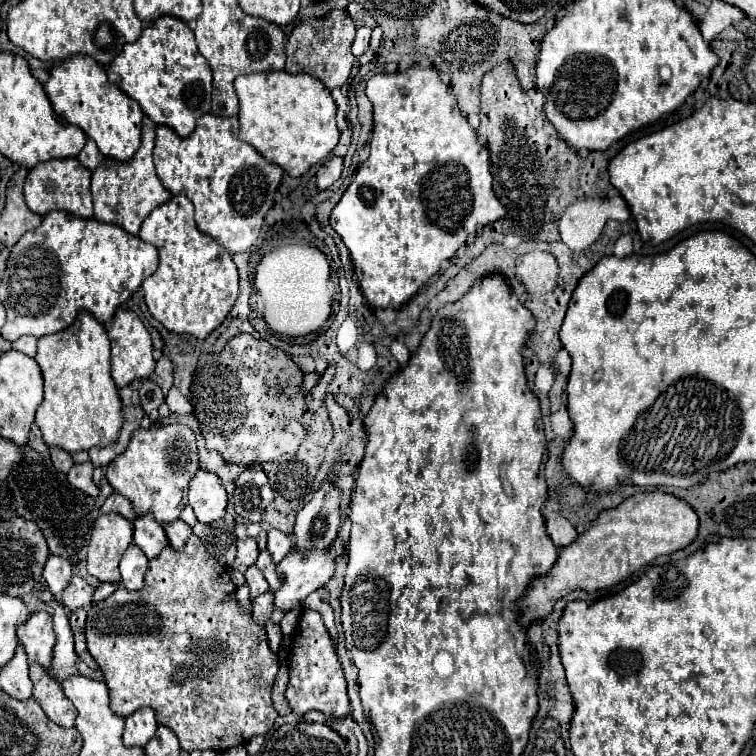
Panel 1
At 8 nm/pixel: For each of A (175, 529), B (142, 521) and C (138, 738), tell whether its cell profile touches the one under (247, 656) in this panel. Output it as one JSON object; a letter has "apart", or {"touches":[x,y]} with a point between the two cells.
{"A":{"touches":[183,546]},"B":{"touches":[159,552]},"C":{"touches":[145,707]}}

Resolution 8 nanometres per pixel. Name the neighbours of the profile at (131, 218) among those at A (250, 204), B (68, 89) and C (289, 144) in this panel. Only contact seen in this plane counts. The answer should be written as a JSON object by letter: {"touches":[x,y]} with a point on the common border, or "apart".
{"A":{"touches":[154,165]},"B":{"touches":[137,148]},"C":"apart"}

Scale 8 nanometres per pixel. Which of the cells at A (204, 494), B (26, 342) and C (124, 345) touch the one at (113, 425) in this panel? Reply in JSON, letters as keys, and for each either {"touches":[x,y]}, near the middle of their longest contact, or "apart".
{"A":"apart","B":{"touches":[36,347]},"C":{"touches":[110,357]}}

